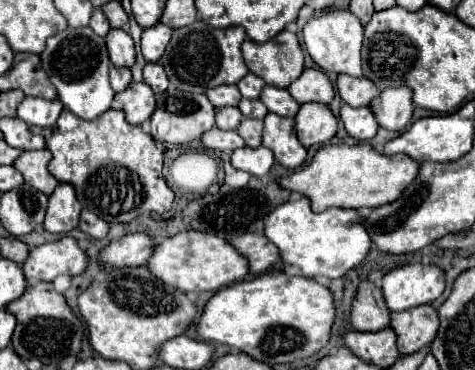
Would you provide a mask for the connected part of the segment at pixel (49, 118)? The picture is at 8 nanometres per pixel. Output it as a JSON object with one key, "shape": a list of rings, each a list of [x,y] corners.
{"shape":[[[24,98],[18,106],[18,116],[26,124],[34,126],[54,126],[56,118],[62,112],[62,102],[60,100],[40,100],[40,98]]]}

